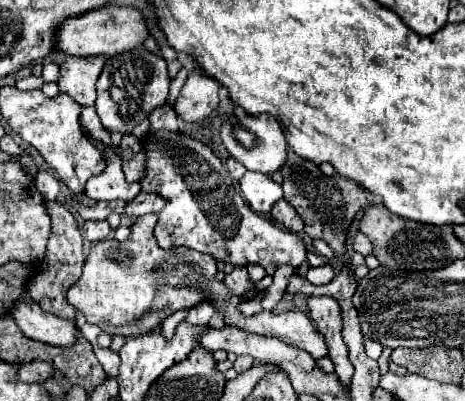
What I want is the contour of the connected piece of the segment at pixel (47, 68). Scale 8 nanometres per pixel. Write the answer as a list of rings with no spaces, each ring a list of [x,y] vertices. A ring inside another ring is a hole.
[[[46,62],[44,64],[44,70],[42,70],[44,82],[56,82],[58,76],[60,76],[60,66],[54,64],[54,62]]]

